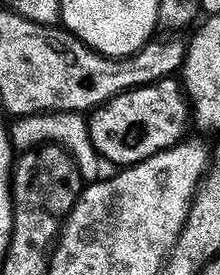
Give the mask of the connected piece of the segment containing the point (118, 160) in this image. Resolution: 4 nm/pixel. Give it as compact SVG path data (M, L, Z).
M176 77L159 79L156 83L148 83L145 87L132 87L108 99L98 107L93 107L87 116L90 141L105 164L113 163L113 168L129 167L154 153L164 151L167 147L175 147L185 138L184 130L190 127L190 100Z

